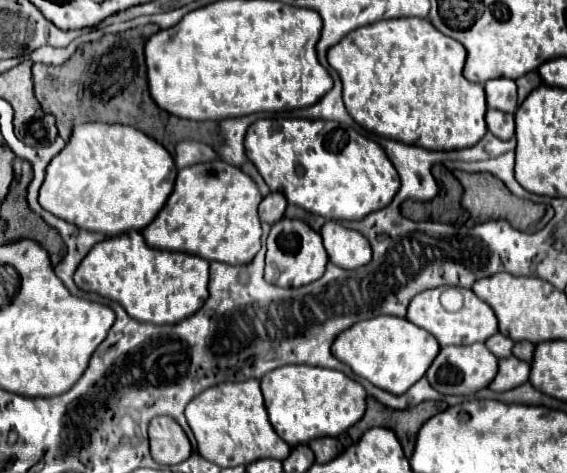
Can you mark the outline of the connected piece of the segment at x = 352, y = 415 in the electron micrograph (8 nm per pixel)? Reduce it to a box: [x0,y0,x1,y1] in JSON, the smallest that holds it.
[262,366,366,446]

